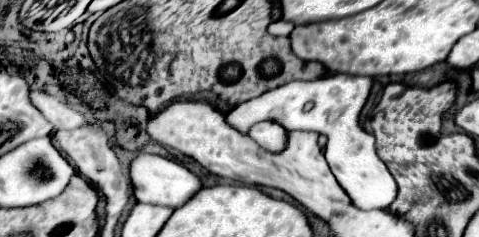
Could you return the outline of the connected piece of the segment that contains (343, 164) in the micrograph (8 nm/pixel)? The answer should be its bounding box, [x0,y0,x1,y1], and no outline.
[227,73,397,209]

